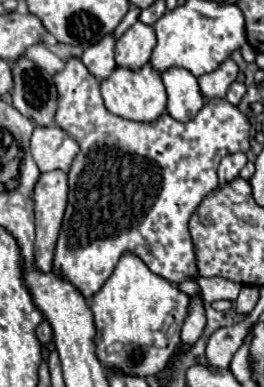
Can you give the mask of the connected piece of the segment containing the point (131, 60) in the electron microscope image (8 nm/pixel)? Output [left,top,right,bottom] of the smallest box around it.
[115,22,155,68]

